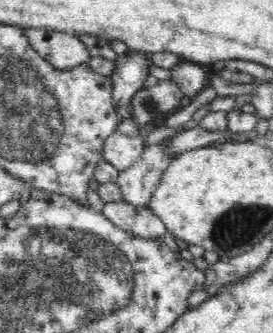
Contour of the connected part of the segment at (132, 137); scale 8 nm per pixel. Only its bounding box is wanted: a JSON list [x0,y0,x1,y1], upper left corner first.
[103,107,145,171]

